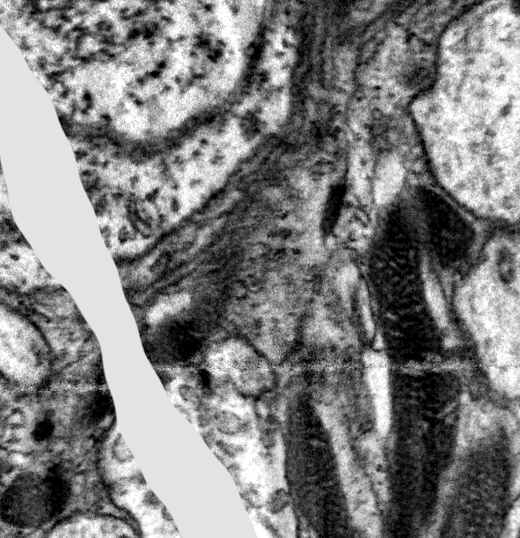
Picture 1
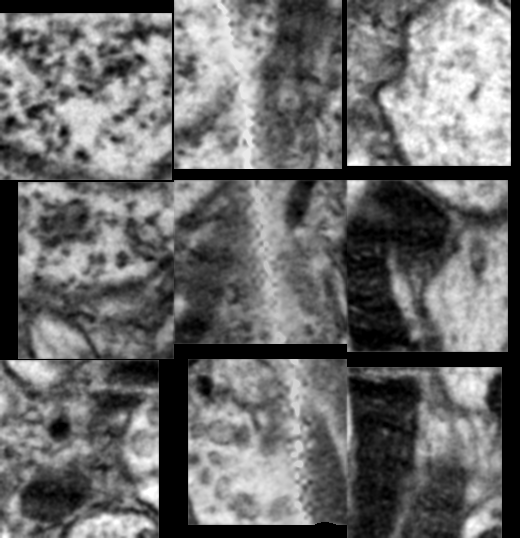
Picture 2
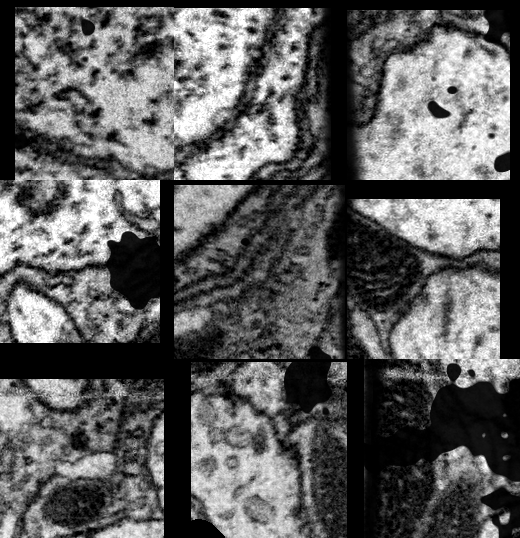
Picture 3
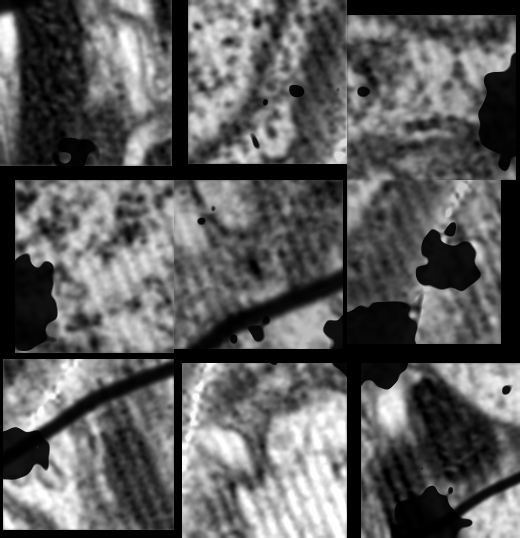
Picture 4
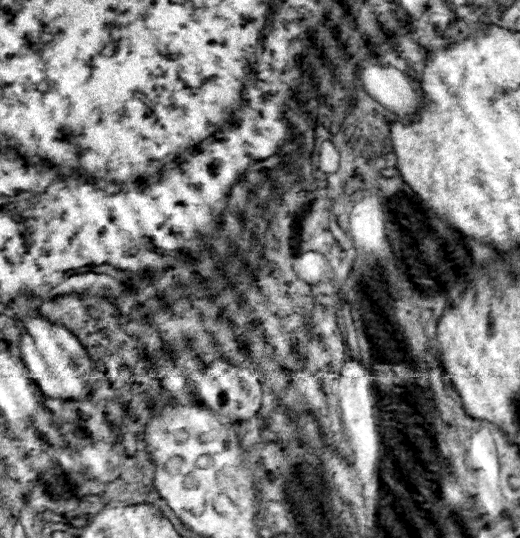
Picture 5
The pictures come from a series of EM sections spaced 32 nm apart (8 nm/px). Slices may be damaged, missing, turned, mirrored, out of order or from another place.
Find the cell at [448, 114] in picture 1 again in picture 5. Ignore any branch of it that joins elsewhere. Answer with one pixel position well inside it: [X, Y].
[495, 140]

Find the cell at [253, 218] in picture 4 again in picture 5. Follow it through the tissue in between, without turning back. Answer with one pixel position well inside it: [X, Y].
[52, 355]

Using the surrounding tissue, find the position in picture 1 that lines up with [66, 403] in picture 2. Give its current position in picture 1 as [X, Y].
[51, 405]

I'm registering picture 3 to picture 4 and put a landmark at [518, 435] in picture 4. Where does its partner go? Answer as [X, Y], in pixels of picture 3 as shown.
[449, 267]

